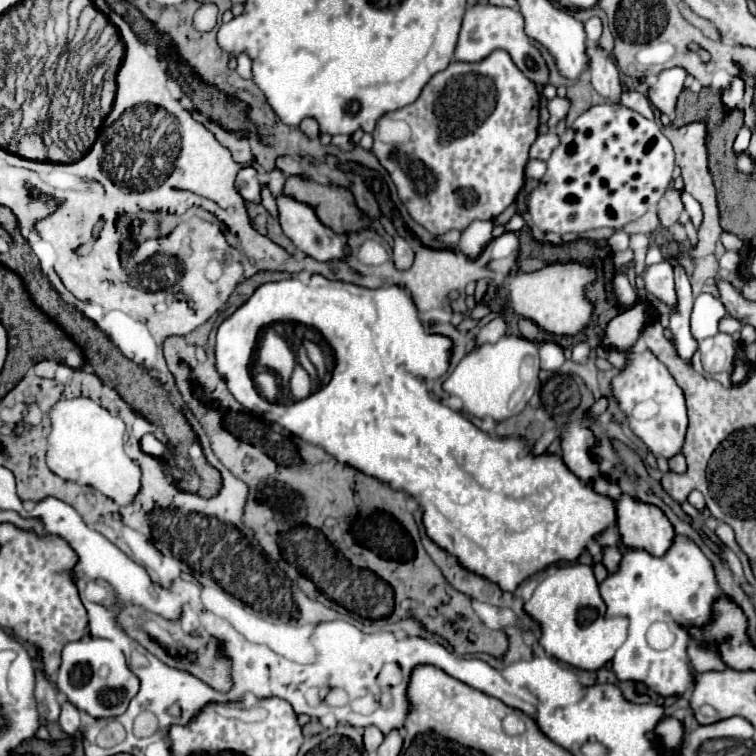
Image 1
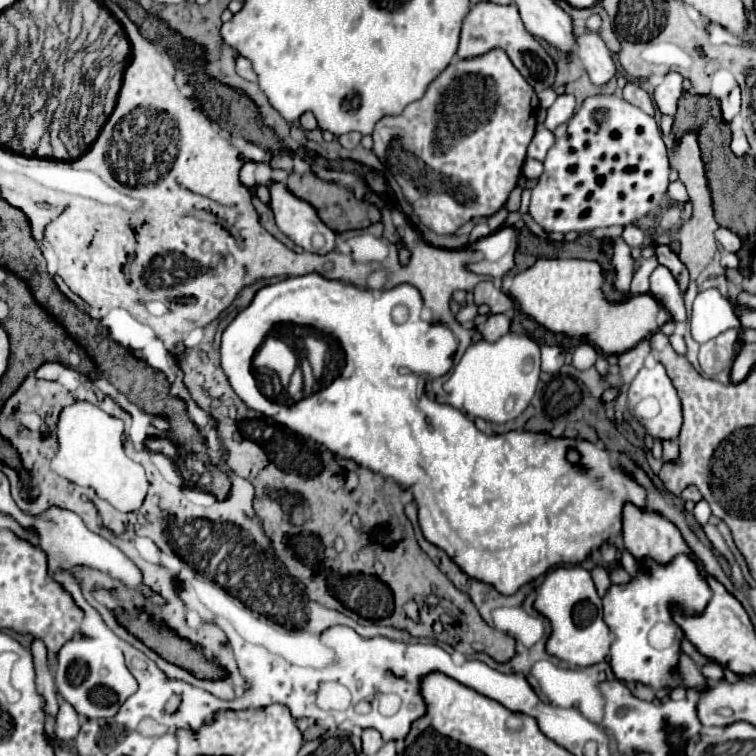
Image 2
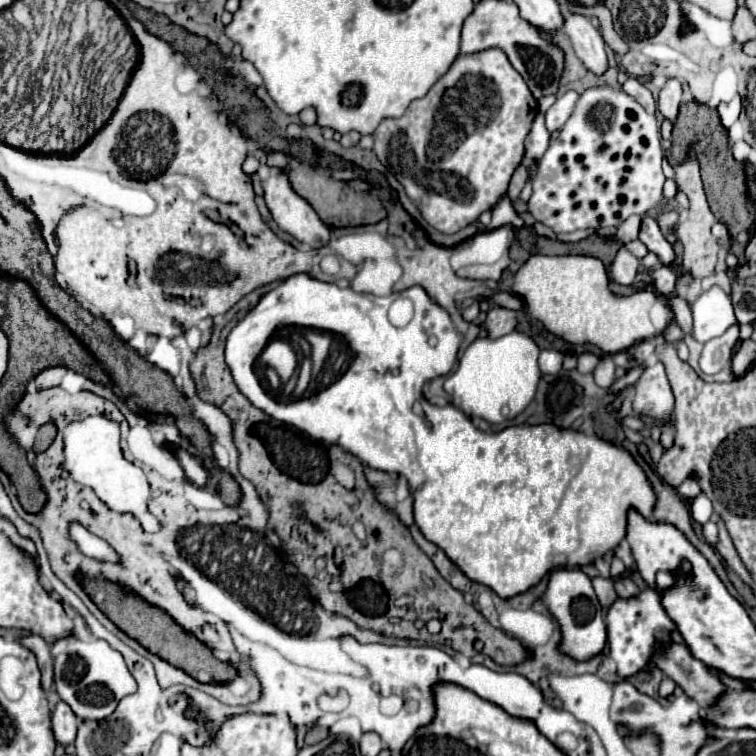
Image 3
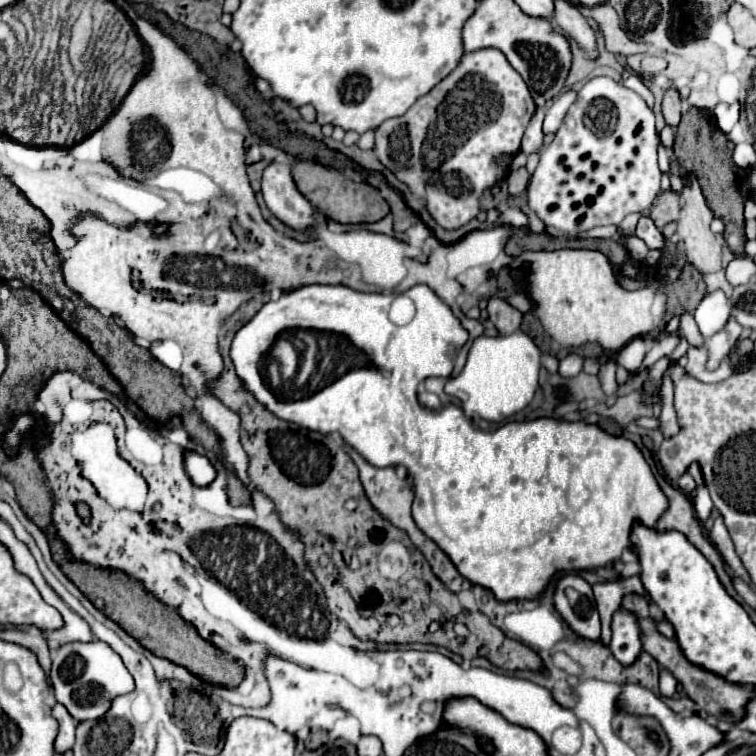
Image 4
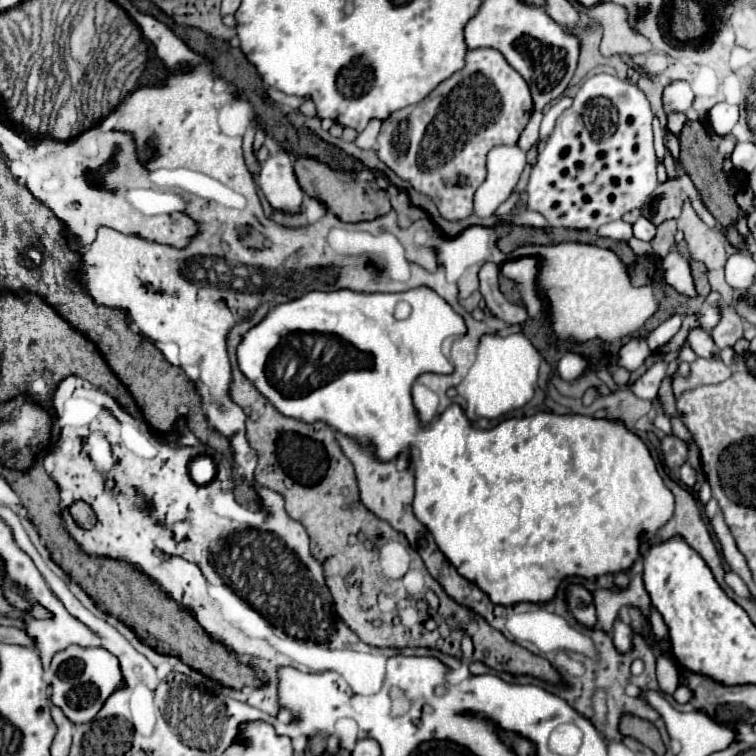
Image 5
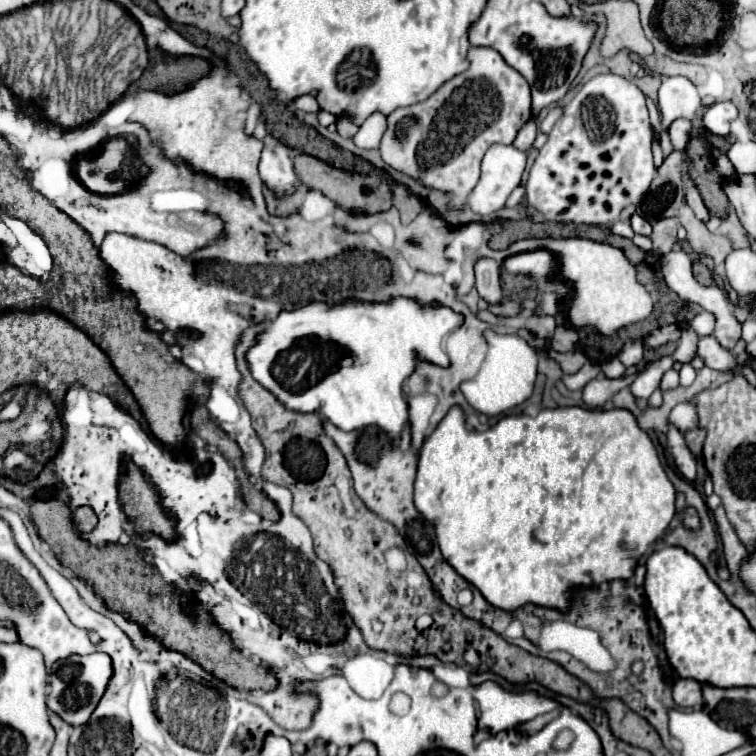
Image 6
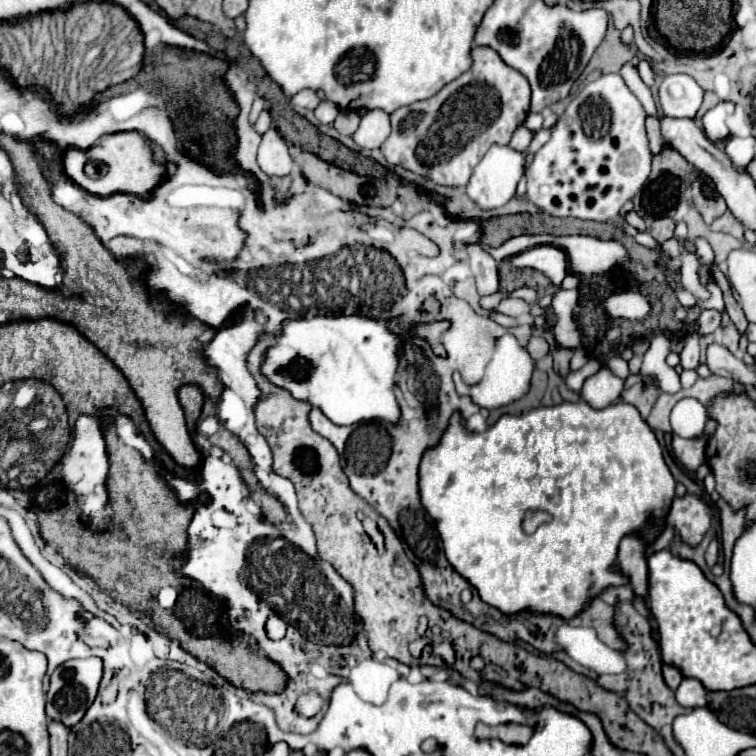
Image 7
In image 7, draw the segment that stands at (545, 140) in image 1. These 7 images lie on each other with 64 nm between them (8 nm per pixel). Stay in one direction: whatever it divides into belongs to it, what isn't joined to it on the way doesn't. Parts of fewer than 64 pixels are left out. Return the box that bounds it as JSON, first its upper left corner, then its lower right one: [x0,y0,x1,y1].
[510,126,532,152]

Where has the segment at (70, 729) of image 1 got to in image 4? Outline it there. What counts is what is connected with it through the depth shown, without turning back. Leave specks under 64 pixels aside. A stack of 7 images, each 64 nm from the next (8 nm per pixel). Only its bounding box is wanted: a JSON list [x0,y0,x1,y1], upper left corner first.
[52,704,76,754]

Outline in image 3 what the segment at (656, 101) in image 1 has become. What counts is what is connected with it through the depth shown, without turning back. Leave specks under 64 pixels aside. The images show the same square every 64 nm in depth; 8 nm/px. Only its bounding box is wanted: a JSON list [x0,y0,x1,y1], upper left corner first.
[658,80,682,122]

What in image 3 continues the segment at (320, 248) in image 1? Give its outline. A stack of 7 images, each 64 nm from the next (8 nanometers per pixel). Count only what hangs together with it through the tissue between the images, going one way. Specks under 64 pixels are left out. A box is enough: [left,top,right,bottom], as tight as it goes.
[262,168,330,248]

